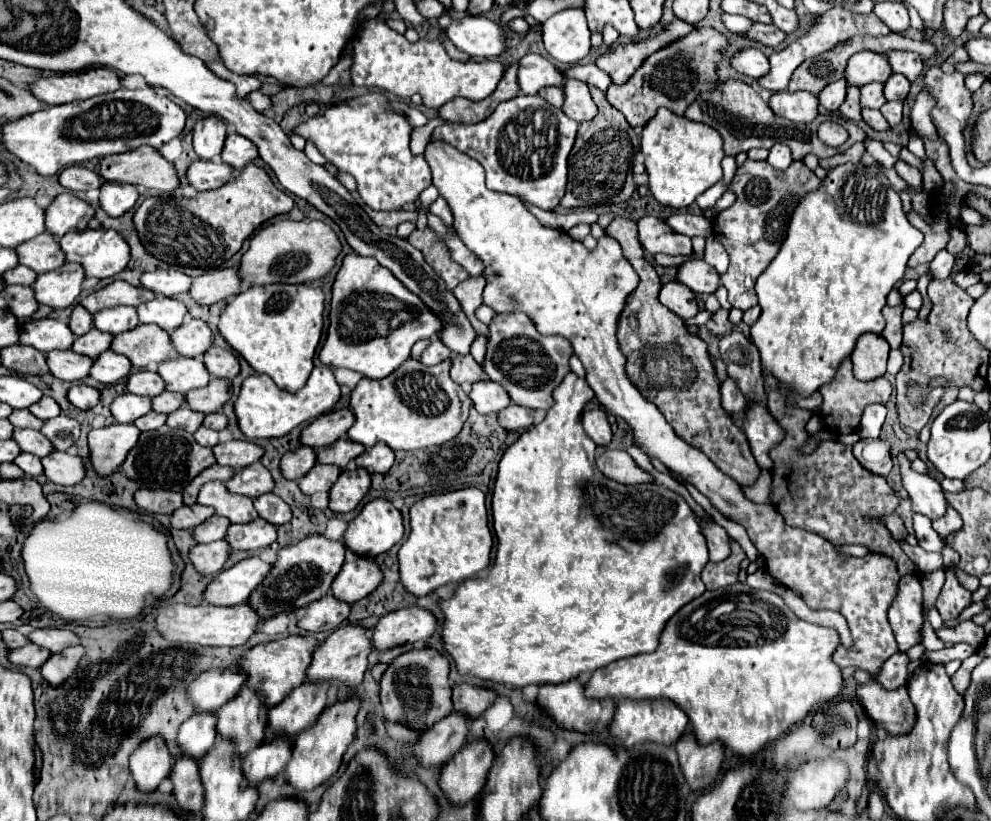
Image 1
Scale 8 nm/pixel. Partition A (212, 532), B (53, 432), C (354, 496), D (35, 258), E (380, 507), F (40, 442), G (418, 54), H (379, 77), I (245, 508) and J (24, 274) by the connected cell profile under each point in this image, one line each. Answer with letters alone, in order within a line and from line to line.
A
B
C
D
E
F
G H
I
J

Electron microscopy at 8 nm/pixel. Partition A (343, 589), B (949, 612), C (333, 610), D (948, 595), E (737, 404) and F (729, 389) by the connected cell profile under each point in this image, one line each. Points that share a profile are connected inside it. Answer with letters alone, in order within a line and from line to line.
A
B D
C
E F

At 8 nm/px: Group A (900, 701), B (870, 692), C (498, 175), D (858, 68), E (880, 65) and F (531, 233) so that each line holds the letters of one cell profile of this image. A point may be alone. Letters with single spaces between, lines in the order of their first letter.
A B
C
D E
F

